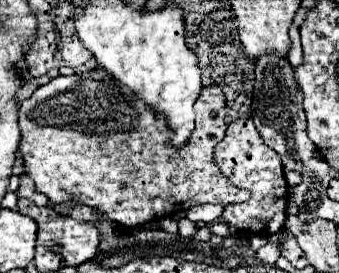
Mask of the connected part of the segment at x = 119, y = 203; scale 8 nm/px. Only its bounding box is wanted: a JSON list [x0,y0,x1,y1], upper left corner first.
[20,68,240,226]

